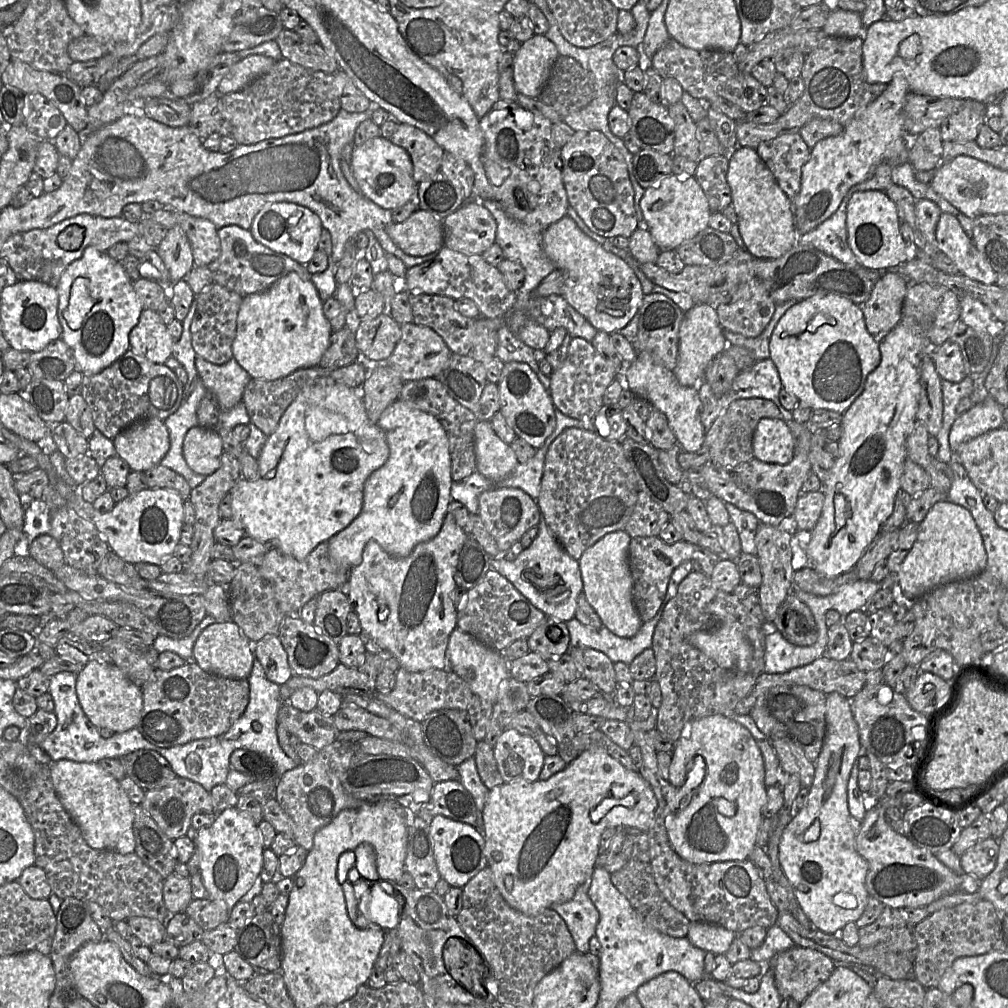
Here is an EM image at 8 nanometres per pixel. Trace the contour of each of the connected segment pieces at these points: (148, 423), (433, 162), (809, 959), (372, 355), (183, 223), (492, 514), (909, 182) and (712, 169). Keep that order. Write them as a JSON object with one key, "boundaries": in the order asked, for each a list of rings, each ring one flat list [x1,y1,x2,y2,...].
{"boundaries":[[[155,417,129,426,112,441,116,455,134,472,158,465,170,449,169,431,164,421]],[[399,124,389,140,408,152,413,165,413,178,417,184,440,171,445,151,422,130]],[[794,946,777,953,772,959,771,971,781,997,802,1003,833,973,835,962,821,952]],[[386,313,373,319,362,318,356,330,356,343,367,361,387,362,401,337,401,326]],[[174,209,156,211,151,215,144,214,143,218,146,217,152,218,167,229,179,226,184,231,191,245,194,266,208,266,220,256,221,241,218,235,218,228,213,222]],[[519,488,487,490,479,497,478,514,499,551,508,550,522,535,541,521,539,507,531,496]],[[909,162,891,165,892,182,907,188,916,200,923,198,935,202,943,213,953,215,961,224,966,234,972,238,974,220,955,208,949,201,937,194,931,187,930,182,935,170,916,171]],[[714,155,698,161,695,178,703,189,711,212,720,212,732,203,727,181,729,155]]]}

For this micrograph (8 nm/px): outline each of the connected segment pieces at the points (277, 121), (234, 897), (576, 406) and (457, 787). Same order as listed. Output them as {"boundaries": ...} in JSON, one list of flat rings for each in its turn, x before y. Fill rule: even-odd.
{"boundaries":[[[287,59,276,61,274,66,242,90,220,95,223,117,233,126,232,137,238,144,256,144,267,139,282,138,318,127,333,120,341,110,340,96,335,86,335,74,314,71,293,64]],[[237,808,218,813,215,821,196,832,195,844,200,853,200,875,209,898,226,904,229,910,252,888,263,868,265,846,257,824]],[[580,337,571,338,563,364,553,370,549,378,549,394,554,407,577,420,592,420,604,405,603,396,607,387,617,380,614,364,601,356,591,342]],[[459,780,435,783,430,801,416,815,428,823,434,816,442,815,477,828,475,800]]]}

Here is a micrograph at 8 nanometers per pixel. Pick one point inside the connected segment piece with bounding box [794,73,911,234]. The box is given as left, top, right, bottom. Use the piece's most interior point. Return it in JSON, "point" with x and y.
{"point":[837,163]}

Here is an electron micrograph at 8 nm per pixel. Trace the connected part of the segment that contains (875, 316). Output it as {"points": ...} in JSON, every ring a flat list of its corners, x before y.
{"points":[[885,271,875,284,870,298,862,306,867,330,874,335,875,339,882,339,903,318,903,303,907,293,907,283,897,272]]}

